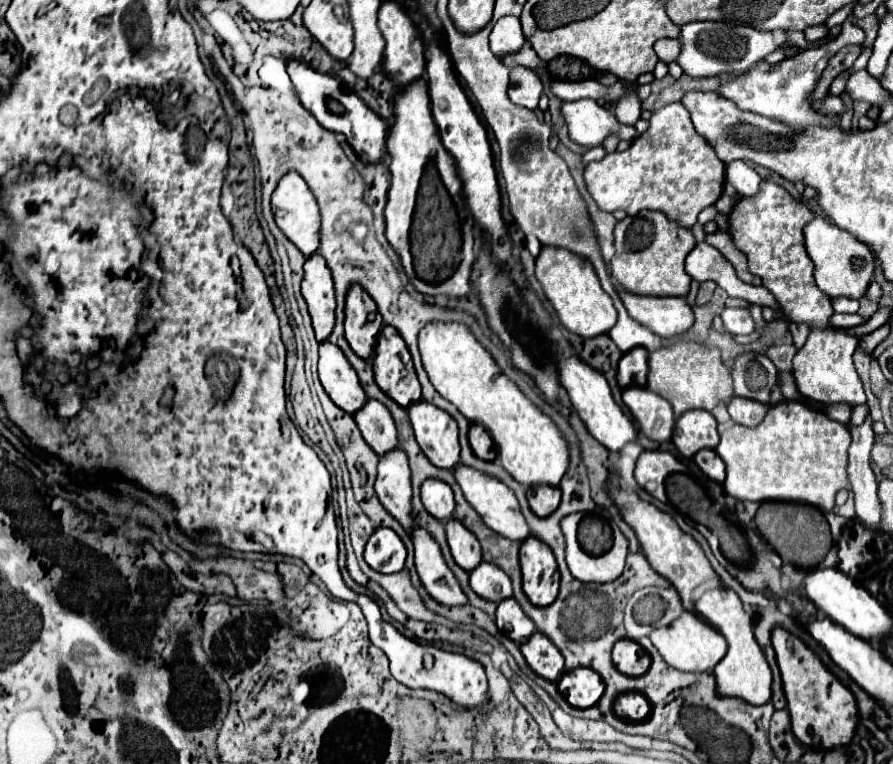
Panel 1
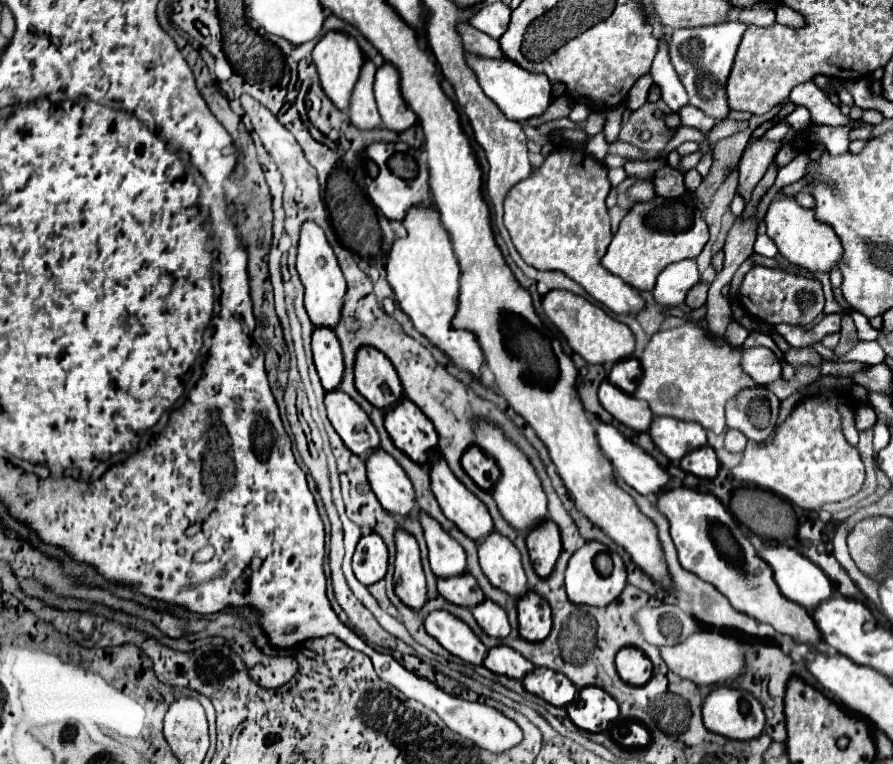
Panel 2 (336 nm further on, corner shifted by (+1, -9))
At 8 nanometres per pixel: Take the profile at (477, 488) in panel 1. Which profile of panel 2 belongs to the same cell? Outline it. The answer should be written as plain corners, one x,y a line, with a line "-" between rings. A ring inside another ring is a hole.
491,532
491,536
487,536
483,544
477,544
477,548
479,564
493,586
515,598
529,590
525,570
521,566
521,554
507,536

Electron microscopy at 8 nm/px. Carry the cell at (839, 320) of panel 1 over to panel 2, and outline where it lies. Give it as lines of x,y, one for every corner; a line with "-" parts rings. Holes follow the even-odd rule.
681,260
667,266
659,276
653,290
655,300
661,306
681,306
687,298
687,292
701,282
701,274
697,270
697,262

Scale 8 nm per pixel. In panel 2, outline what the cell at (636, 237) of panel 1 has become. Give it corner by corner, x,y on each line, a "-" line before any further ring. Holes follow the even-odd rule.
693,192
679,198
659,196
653,202
641,202
629,210
629,214
621,220
621,226
613,236
601,264
629,286
641,292
651,292
663,268
673,262
699,256
707,240
709,230
703,220
703,212
697,208

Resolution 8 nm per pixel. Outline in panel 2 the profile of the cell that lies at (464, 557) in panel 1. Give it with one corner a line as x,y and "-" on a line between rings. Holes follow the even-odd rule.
467,572
463,576
451,576
451,580
437,580
437,588
443,598
459,606
475,606
485,600
477,580

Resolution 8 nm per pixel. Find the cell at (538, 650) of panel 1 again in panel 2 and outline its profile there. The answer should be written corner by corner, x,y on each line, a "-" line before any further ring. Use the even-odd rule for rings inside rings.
533,668
523,678
523,686
527,692
543,698
553,706
567,706
577,694
575,684
571,684
567,676
549,668

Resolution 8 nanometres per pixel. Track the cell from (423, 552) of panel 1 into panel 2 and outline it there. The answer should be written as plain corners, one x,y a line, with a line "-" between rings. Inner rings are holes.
433,610
425,618
425,630
433,636
445,650
459,656
469,664
483,664
487,648
473,634
473,630
457,616
447,610

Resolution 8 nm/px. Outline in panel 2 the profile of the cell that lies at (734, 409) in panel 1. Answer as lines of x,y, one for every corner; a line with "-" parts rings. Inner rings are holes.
735,430
725,432
725,448
729,452
743,452
745,446
747,446
747,438
741,432
735,432

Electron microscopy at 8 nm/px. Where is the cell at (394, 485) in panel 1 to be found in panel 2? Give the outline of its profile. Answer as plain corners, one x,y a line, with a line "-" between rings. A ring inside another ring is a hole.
397,528
395,530
395,546
397,546
395,592
407,606
419,610
427,600
419,544
409,532
405,532
403,528

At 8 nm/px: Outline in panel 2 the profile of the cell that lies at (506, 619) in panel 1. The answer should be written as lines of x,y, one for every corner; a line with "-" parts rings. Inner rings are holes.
507,646
489,648
483,664
495,674
505,674
515,680
521,680
527,672
533,670
533,664
525,656
519,656
519,652

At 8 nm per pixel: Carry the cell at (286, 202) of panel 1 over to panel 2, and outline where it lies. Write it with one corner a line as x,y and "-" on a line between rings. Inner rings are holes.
307,220
301,226
301,236
299,236
299,246
297,246
297,272
301,276
301,282
305,286
305,308
315,326
329,326
335,328
341,306
343,306
343,296
345,296
345,278
343,272
337,264
337,258
333,254
333,248
329,246
325,232
313,222

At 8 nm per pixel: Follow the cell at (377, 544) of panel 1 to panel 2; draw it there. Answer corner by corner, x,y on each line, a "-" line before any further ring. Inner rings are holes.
377,534
363,536
353,554
353,572
357,580
371,586
385,578
387,572
387,546

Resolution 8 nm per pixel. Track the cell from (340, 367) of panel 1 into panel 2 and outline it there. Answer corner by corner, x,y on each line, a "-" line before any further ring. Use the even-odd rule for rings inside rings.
341,390
325,394
325,408
329,422
341,436
345,446
357,456
367,458
371,450
379,448
379,434
369,416

